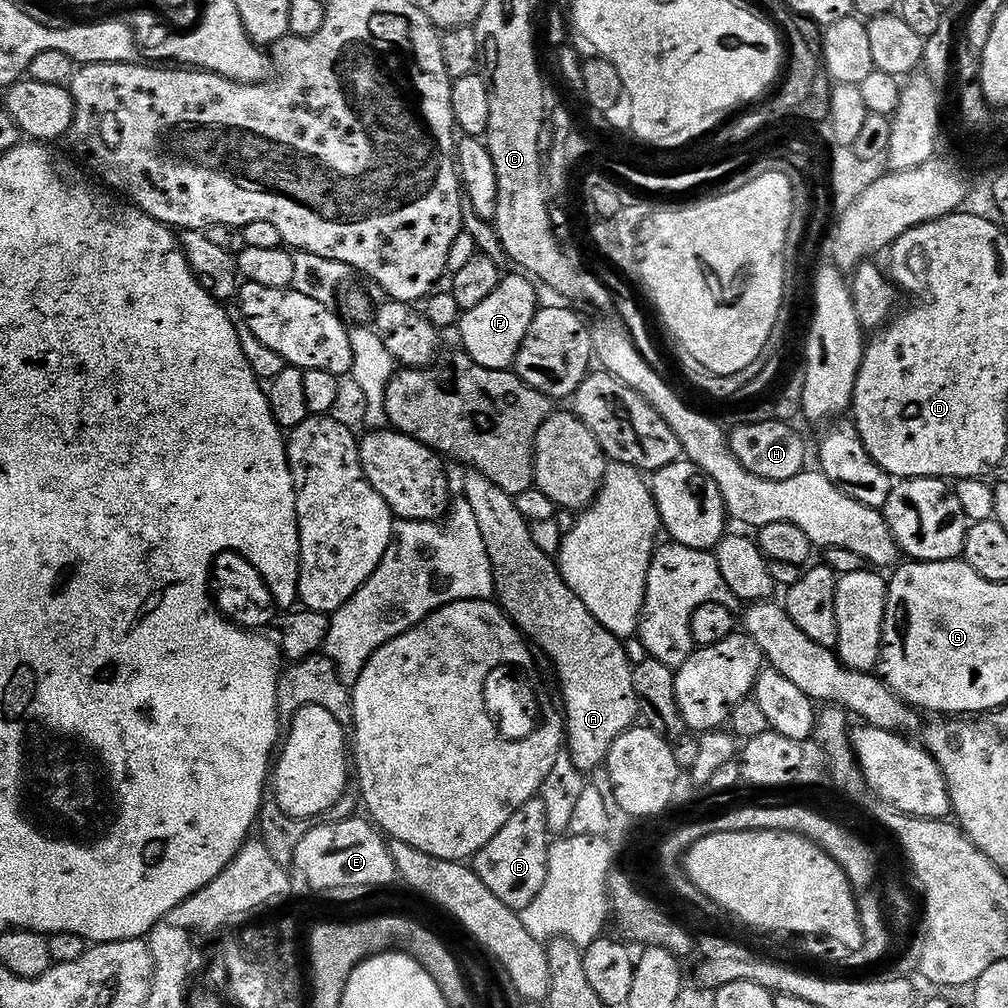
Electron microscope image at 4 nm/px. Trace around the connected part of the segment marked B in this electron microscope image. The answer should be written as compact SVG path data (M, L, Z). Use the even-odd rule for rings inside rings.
M538 801L529 802L518 822L507 824L482 851L471 857L470 867L511 908L523 910L527 904L535 905L539 891L546 885L548 870L544 865L544 824L540 824Z

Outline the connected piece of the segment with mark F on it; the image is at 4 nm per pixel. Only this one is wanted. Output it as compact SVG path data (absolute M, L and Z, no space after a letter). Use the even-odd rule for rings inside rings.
M512 276L504 281L501 279L495 292L478 303L476 309L465 311L460 316L461 320L459 317L458 336L459 339L460 336L464 339L464 348L468 351L467 359L480 368L491 372L507 372L513 367L516 356L521 355L520 347L534 315L534 308L520 297L531 294L533 281L520 276Z

